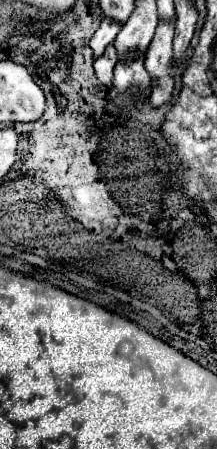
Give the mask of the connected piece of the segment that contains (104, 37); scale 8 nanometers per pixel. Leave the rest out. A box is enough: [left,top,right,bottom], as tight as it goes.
[90,19,120,59]

